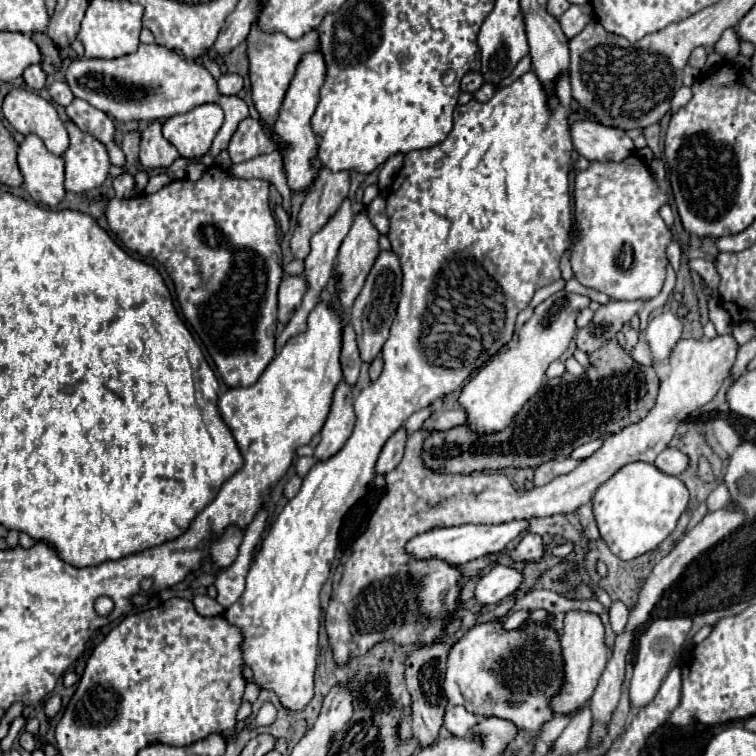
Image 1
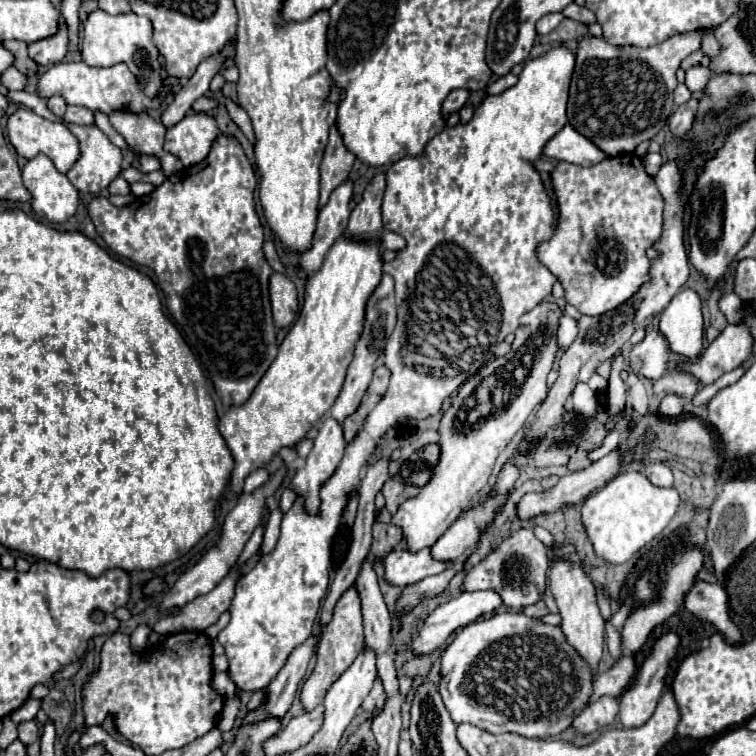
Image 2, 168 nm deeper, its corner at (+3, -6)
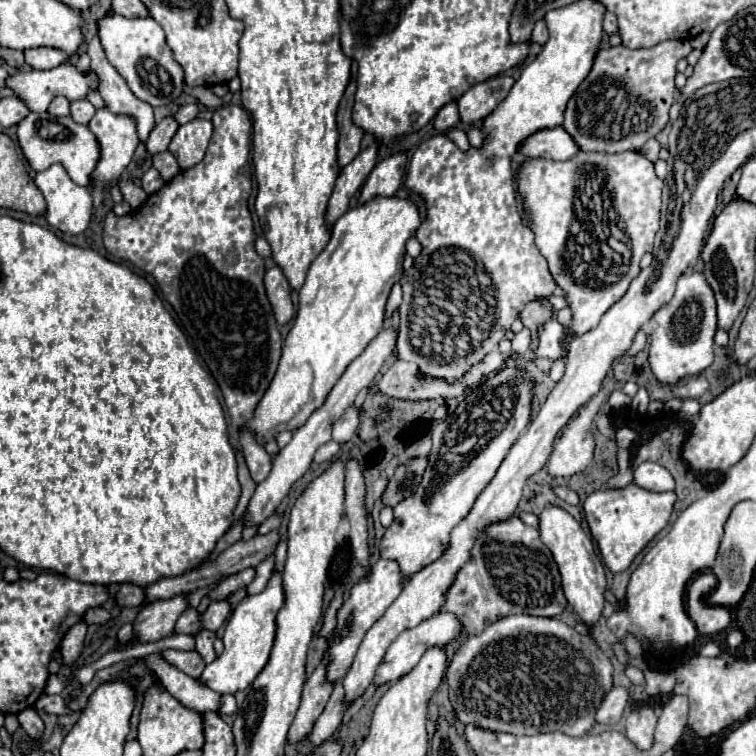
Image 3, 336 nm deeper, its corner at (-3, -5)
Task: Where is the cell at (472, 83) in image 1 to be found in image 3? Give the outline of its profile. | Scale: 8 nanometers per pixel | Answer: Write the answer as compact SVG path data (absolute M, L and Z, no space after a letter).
M446 103L438 111L438 115L434 119L434 129L440 131L440 133L446 133L446 131L450 131L456 125L458 125L458 109L456 109L456 103Z

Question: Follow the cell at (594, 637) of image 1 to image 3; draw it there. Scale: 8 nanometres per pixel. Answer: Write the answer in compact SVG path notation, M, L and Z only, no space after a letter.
M548 503L540 515L540 539L542 543L552 551L554 561L558 563L560 575L562 575L562 589L568 599L568 605L580 615L580 619L586 625L596 623L596 619L602 613L604 607L604 591L606 591L606 577L604 577L604 565L594 553L594 545L590 535L584 533L580 523L564 509Z

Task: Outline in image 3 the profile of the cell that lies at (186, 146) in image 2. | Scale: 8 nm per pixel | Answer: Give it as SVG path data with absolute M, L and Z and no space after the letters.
M194 119L178 127L168 151L176 157L182 171L190 169L202 161L210 137L212 137L212 123L204 119Z

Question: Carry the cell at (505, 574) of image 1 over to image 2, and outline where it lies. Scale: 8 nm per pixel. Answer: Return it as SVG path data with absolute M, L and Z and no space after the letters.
M474 590L474 592L462 592L458 594L456 598L448 600L446 604L440 604L434 612L430 612L430 616L426 618L424 622L424 628L420 630L420 636L416 640L410 642L410 650L416 652L416 656L422 656L422 654L428 654L436 648L440 648L446 638L456 630L456 628L462 628L462 626L468 626L470 622L476 622L480 616L484 614L492 614L496 612L498 608L502 606L502 598L496 590Z

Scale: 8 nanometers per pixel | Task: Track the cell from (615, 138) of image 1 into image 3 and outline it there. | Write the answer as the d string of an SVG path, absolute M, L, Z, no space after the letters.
M552 127L552 129L540 129L526 137L518 153L526 157L544 157L544 159L570 159L574 153L578 153L578 147L574 141L570 141L570 135L562 127Z

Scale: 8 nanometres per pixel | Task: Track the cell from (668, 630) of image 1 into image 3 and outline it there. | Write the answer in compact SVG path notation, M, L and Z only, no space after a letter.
M646 703L636 707L626 717L626 737L636 745L636 749L646 751L654 743L654 729L656 729L656 715L654 709Z

